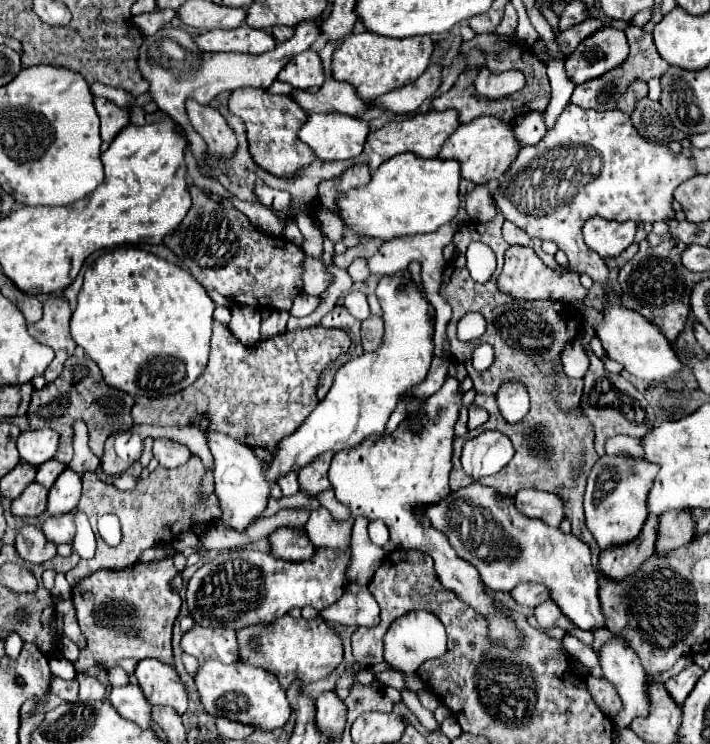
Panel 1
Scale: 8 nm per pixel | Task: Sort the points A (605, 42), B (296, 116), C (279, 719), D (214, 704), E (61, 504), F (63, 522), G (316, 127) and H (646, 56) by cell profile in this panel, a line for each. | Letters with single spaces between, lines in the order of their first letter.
A
B
C D
E
F
G
H

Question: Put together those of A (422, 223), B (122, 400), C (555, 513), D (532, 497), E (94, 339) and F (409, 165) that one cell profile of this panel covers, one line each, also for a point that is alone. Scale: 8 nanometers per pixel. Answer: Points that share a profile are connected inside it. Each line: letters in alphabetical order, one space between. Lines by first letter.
A F
B
C D
E

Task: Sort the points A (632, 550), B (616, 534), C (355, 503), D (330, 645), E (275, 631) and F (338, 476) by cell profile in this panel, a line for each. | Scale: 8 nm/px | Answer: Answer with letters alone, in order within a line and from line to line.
A
B
C F
D E

